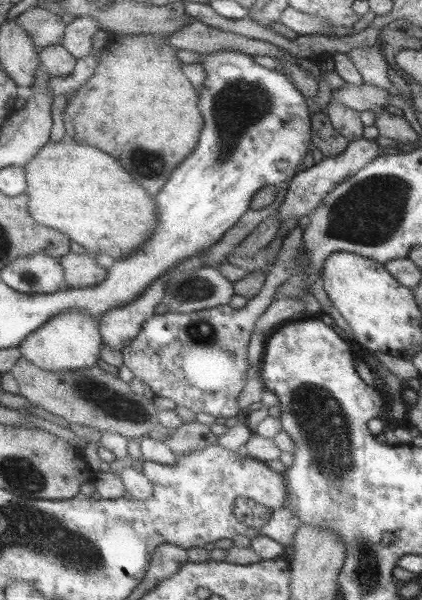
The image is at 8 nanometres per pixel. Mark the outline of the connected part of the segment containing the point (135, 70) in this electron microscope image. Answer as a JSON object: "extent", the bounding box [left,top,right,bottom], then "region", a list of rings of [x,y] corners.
{"extent":[63,34,205,196],"region":[[[110,34],[110,43],[100,55],[97,71],[66,105],[63,114],[66,136],[85,145],[98,145],[100,149],[106,149],[106,153],[114,153],[114,157],[118,157],[122,165],[130,169],[134,179],[138,179],[140,185],[157,196],[176,168],[190,153],[195,152],[200,141],[205,123],[198,107],[201,94],[182,71],[184,63],[178,59],[178,49],[169,45],[164,36]]]}

